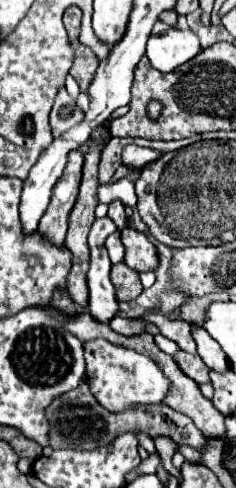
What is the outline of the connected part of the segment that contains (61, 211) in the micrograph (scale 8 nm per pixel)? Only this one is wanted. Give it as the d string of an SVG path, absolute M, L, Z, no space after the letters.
M71 152L69 162L65 166L65 172L53 188L49 208L39 222L39 234L43 234L55 246L65 244L67 218L69 218L69 212L71 212L75 198L77 198L77 192L79 192L81 168L83 168L83 154Z

